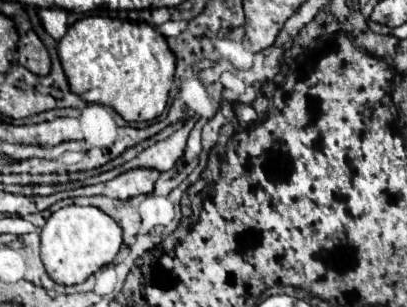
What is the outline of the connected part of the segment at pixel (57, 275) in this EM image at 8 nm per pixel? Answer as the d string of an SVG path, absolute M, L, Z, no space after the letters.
M69 205L55 211L41 229L41 261L47 275L61 285L83 283L91 273L111 263L123 243L121 227L97 207Z

